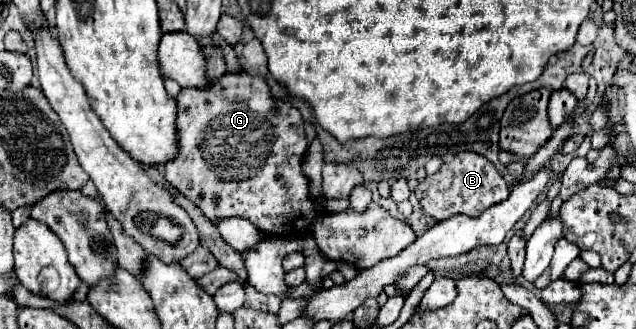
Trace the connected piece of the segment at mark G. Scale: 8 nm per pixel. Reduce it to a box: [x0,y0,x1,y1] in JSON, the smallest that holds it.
[164,72,416,270]

